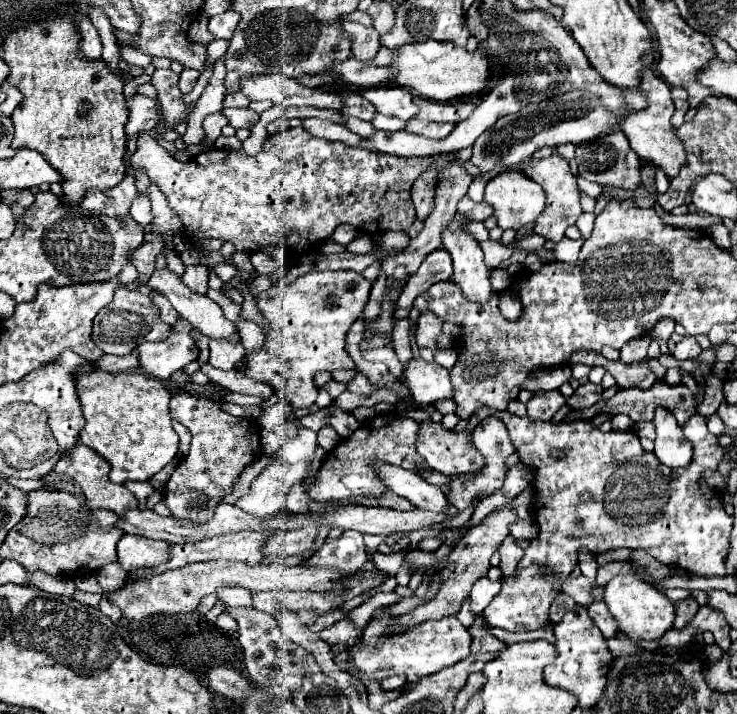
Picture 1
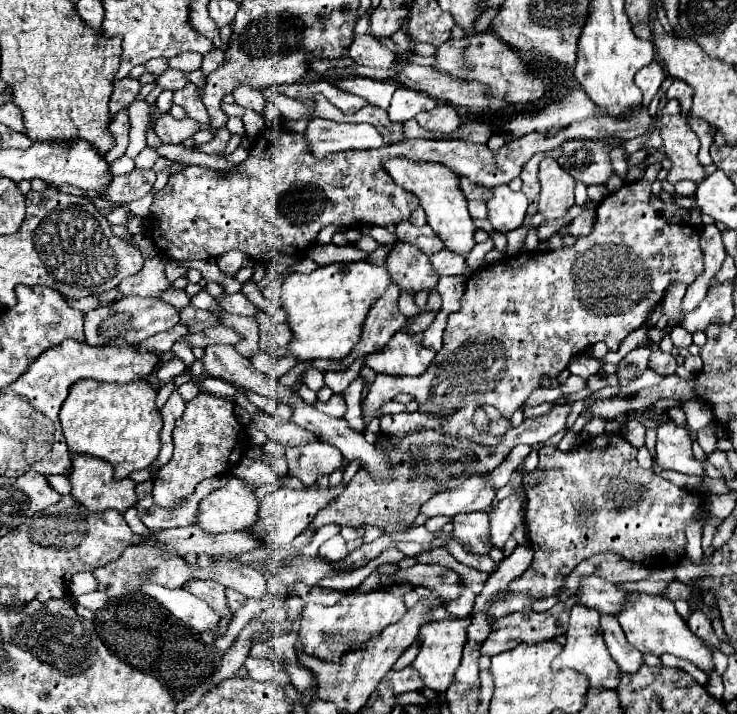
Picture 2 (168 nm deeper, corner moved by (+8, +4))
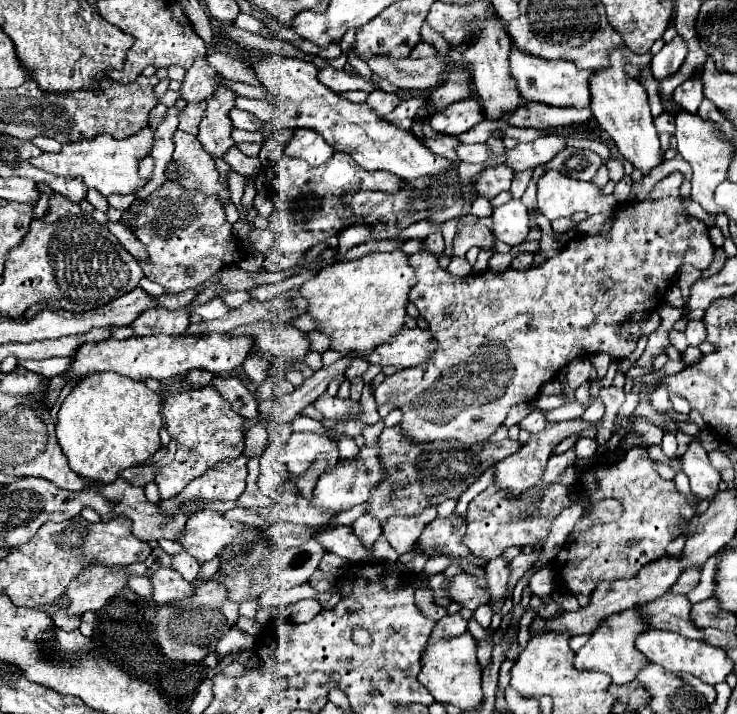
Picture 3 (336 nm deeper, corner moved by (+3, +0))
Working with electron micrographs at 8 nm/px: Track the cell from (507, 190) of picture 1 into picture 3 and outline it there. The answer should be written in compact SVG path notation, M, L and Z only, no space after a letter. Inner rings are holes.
M510 200L502 204L500 208L494 210L492 220L494 220L494 226L492 226L494 238L510 246L522 244L530 232L528 210L522 204L522 200Z

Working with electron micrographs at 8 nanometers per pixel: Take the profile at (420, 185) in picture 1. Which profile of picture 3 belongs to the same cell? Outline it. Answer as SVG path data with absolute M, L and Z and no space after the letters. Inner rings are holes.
M440 232L430 234L430 236L426 238L426 248L428 248L428 252L436 254L436 258L442 256L442 252L444 252L444 240L442 240L442 234L440 234Z

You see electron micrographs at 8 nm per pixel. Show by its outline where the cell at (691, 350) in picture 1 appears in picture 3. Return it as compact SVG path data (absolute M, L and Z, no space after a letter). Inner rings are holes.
M690 320L684 334L686 334L690 346L698 346L706 340L706 324L702 320Z

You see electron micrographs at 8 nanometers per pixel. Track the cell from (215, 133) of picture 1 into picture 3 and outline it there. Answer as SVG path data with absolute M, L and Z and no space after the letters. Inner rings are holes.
M196 102L196 104L188 104L182 114L180 114L180 130L188 132L188 134L196 134L198 132L198 124L202 120L202 114L206 110L206 102Z

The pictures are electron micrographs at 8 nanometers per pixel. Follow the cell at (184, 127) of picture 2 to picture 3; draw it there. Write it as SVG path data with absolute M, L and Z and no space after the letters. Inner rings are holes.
M178 130L174 134L176 152L172 160L176 162L170 178L182 178L182 184L192 190L202 190L202 194L214 194L226 206L230 202L230 190L220 182L220 174L214 166L214 158L206 150L194 134L186 134Z

